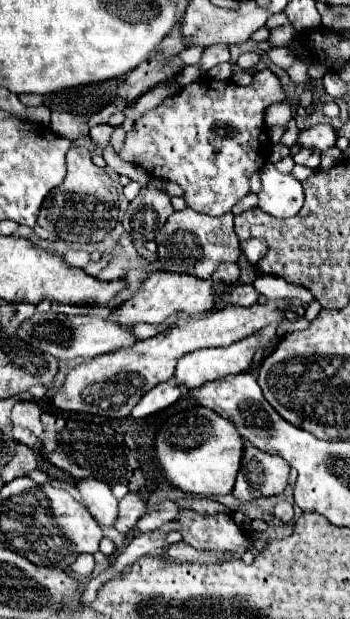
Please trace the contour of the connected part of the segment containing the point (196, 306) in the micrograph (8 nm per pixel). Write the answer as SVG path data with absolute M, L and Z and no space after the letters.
M222 262L222 266L216 268L216 272L210 278L196 278L188 274L172 274L164 270L154 270L142 284L142 288L134 294L134 298L126 300L122 306L116 308L118 324L132 328L138 322L150 322L150 324L162 324L170 314L184 312L184 314L202 314L214 308L216 302L216 290L214 284L234 284L240 278L240 270L236 264Z

